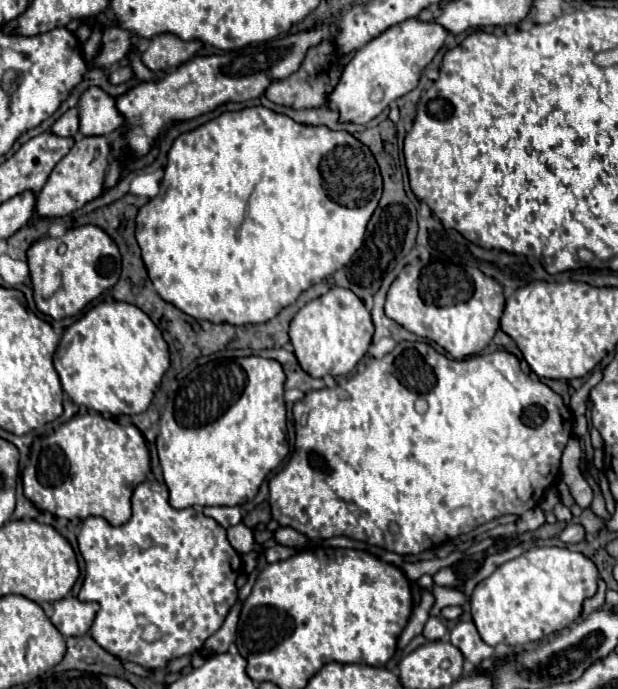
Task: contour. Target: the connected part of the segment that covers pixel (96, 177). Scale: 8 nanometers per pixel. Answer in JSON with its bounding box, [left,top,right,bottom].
[36,135,112,217]

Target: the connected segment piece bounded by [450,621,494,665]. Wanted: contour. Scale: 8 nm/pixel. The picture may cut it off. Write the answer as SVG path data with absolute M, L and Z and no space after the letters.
M460 621L450 631L450 643L456 645L464 659L468 659L472 665L480 665L482 661L488 661L494 655L494 649L486 645L472 621Z

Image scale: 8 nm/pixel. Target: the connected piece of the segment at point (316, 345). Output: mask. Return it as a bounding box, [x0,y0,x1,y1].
[290,287,374,377]

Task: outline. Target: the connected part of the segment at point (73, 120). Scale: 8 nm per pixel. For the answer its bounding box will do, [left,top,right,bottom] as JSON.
[52,109,80,137]

